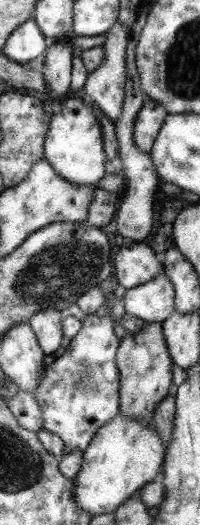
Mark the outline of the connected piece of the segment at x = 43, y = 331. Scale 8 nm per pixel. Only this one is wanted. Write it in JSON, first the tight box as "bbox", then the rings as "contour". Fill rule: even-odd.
{"bbox":[28,308,63,361],"contour":[[[47,308],[33,314],[28,321],[47,361],[61,350],[59,343],[62,337],[62,315],[63,313],[59,310]]]}

